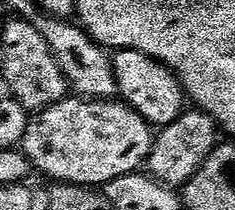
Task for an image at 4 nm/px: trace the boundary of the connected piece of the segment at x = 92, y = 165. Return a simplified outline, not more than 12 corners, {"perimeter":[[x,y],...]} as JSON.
{"perimeter":[[67,96],[20,149],[50,180],[141,171],[155,135],[121,100]]}

